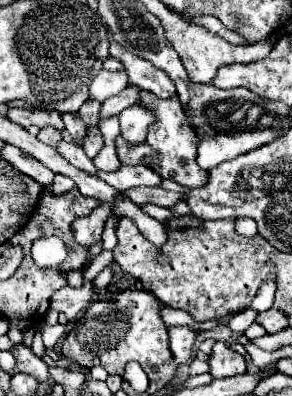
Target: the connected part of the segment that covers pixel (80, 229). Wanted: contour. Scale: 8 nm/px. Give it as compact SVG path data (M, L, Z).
M102 203L98 209L92 211L92 215L82 217L82 219L76 219L76 221L72 223L76 241L82 243L84 247L92 247L96 241L102 239L104 223L106 223L108 217L112 217L110 205L108 205L108 203Z

